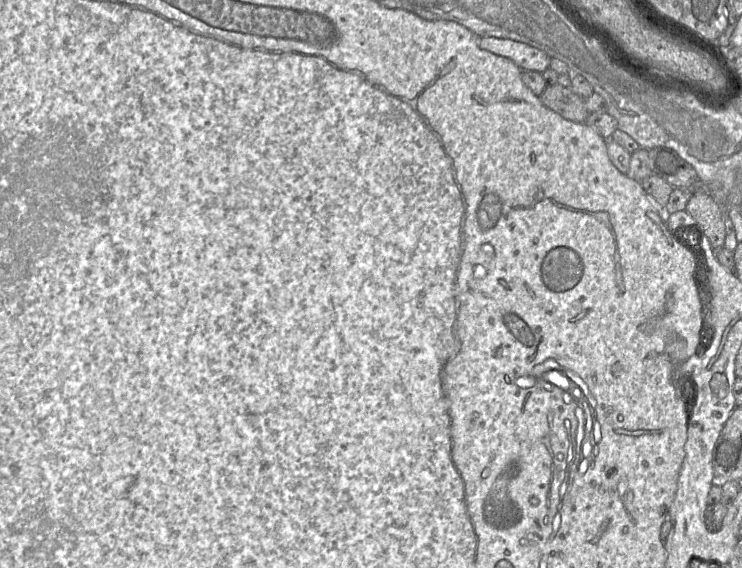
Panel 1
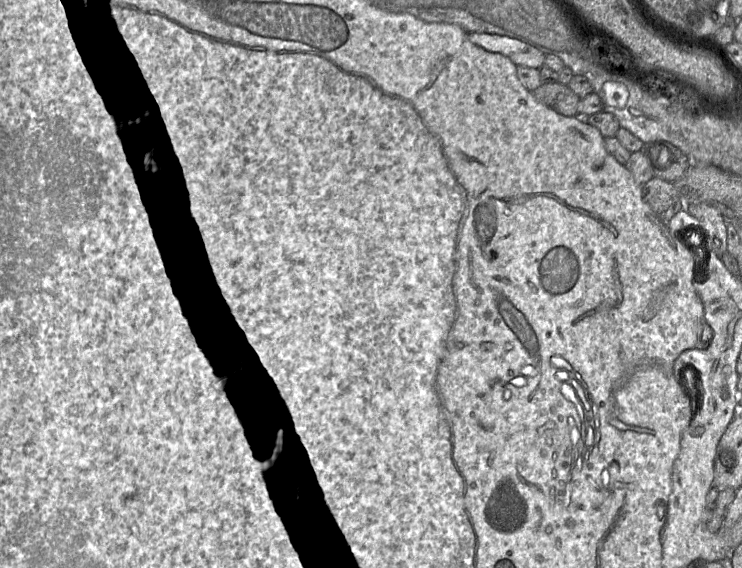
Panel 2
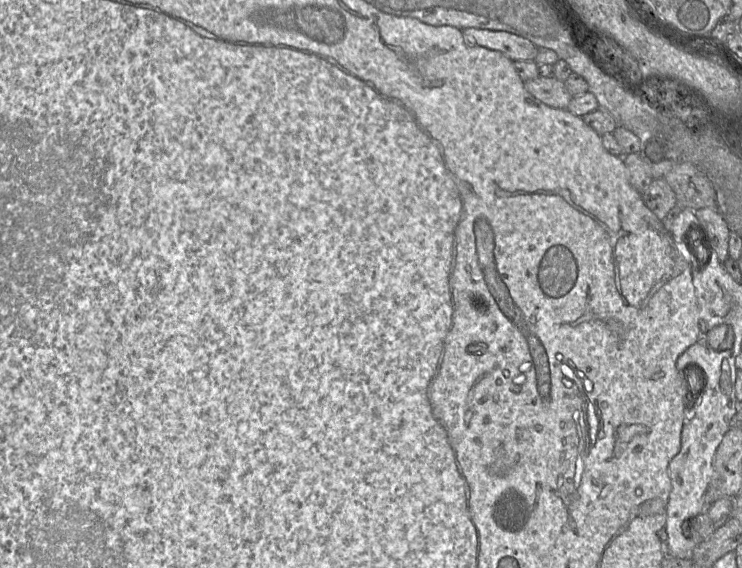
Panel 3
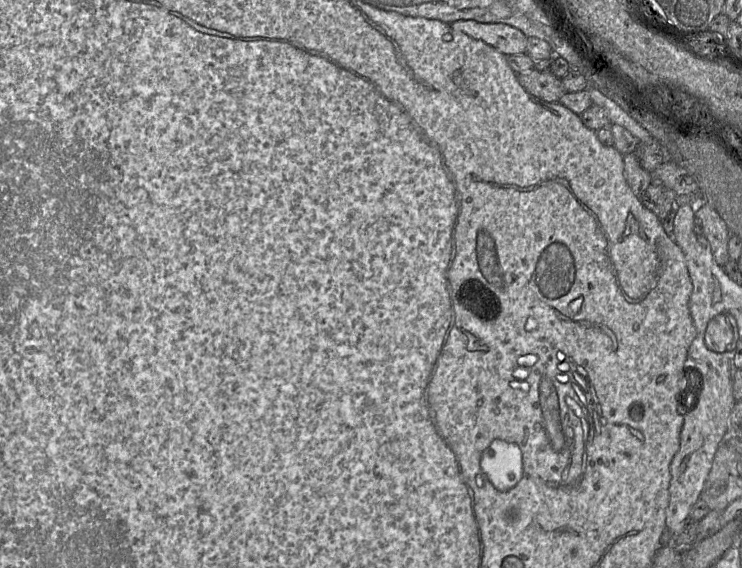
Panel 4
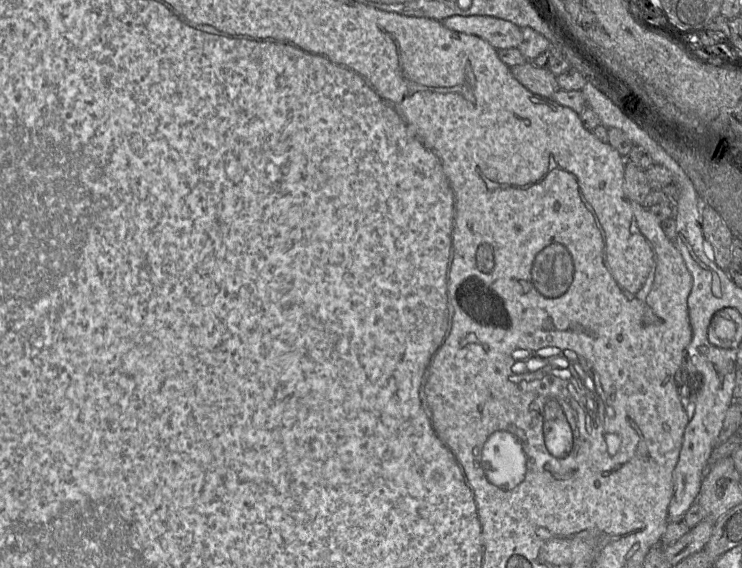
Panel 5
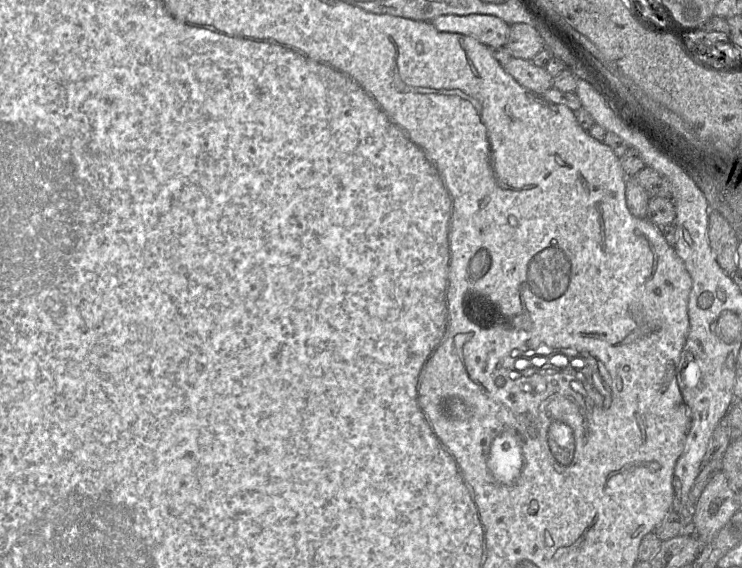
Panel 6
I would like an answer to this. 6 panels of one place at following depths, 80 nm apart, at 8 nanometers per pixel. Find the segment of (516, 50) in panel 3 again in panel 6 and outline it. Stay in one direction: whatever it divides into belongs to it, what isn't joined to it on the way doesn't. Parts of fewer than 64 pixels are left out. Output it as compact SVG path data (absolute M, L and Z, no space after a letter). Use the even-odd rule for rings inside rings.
M441 15L430 22L440 32L463 34L488 47L503 47L509 38L510 25L493 15Z

